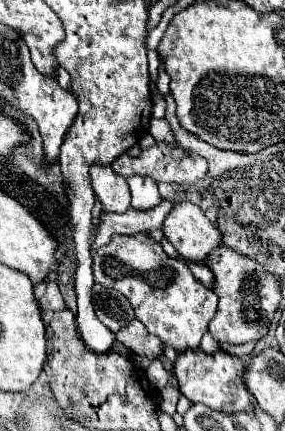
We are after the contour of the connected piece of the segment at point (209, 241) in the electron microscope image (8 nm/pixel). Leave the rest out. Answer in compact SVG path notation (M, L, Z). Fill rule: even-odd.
M189 201L173 203L173 209L161 229L165 239L179 251L181 257L197 263L203 263L211 249L221 243L217 227L197 205Z

